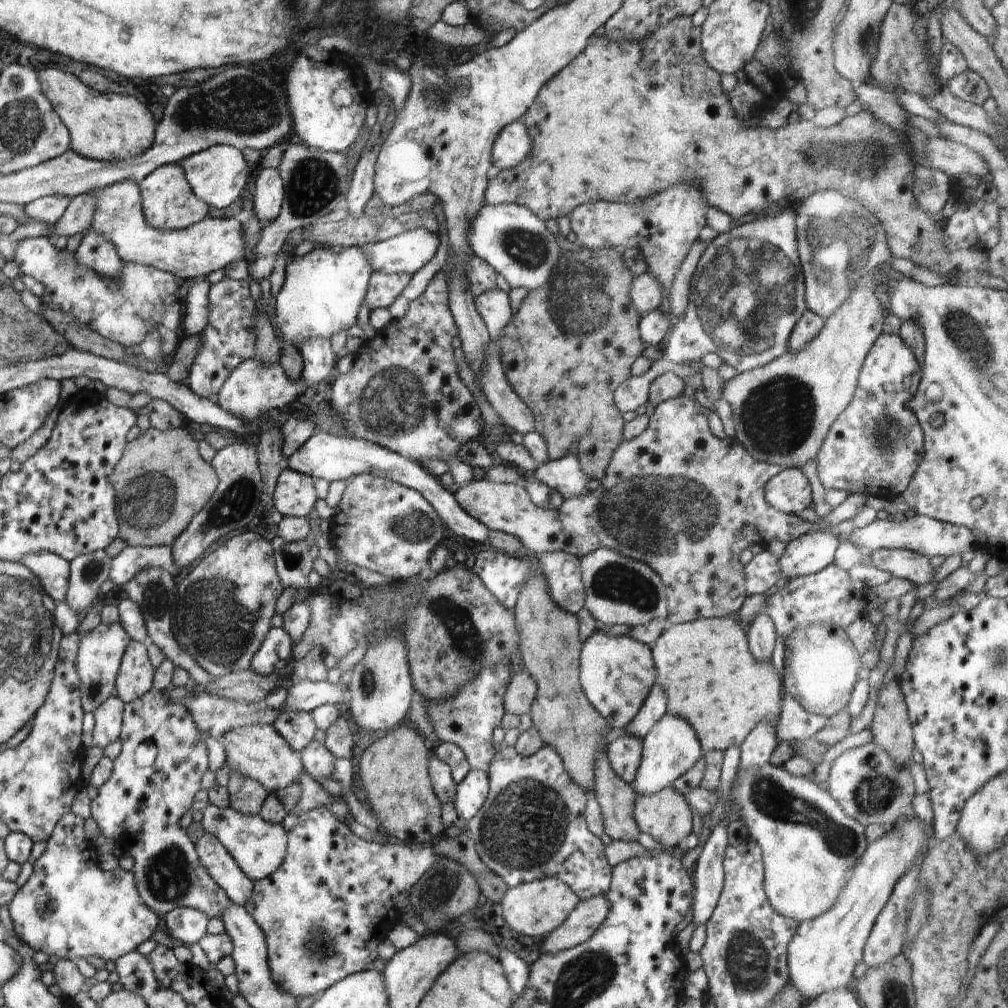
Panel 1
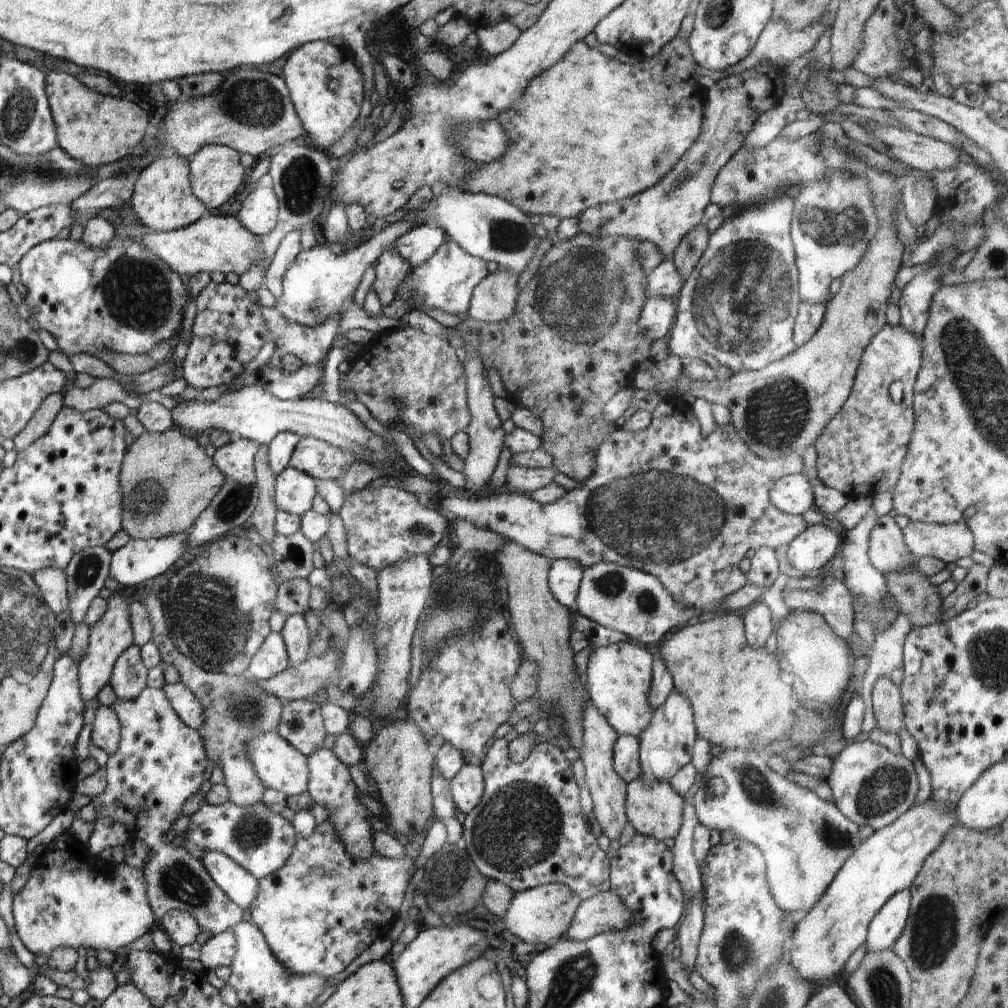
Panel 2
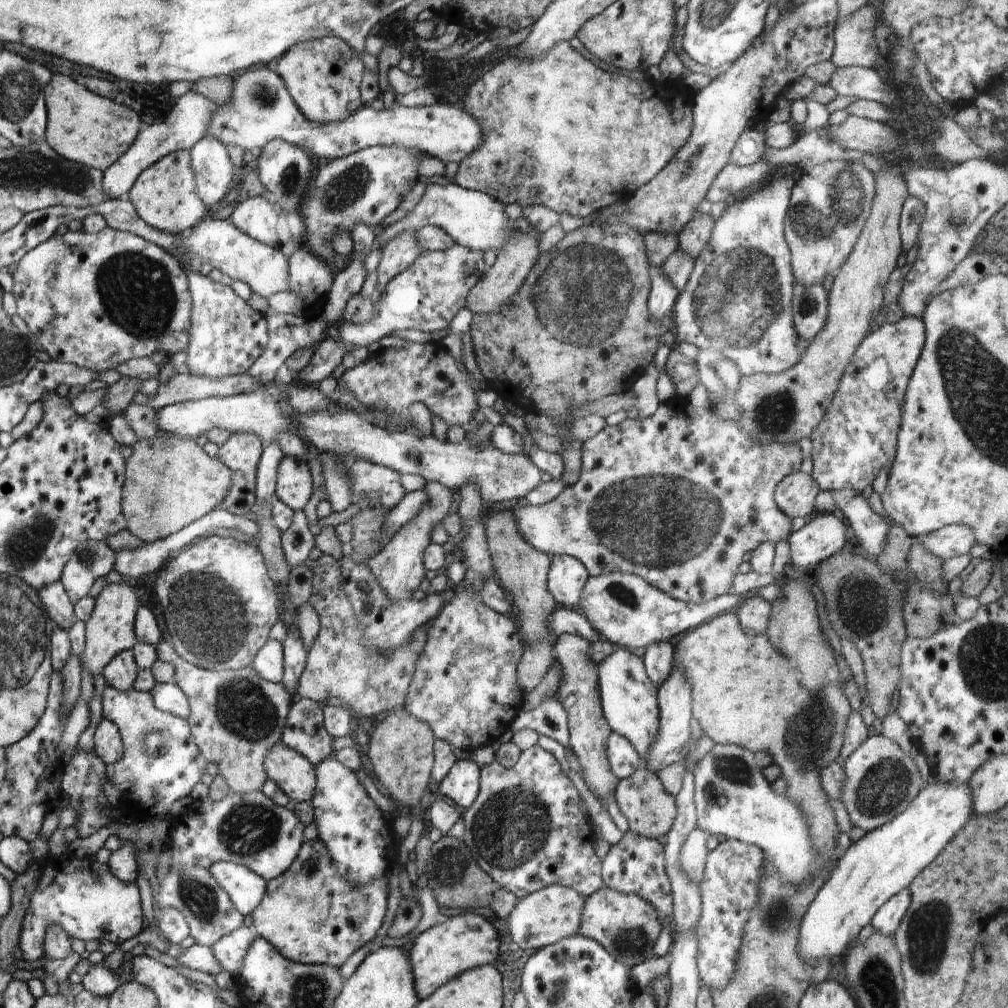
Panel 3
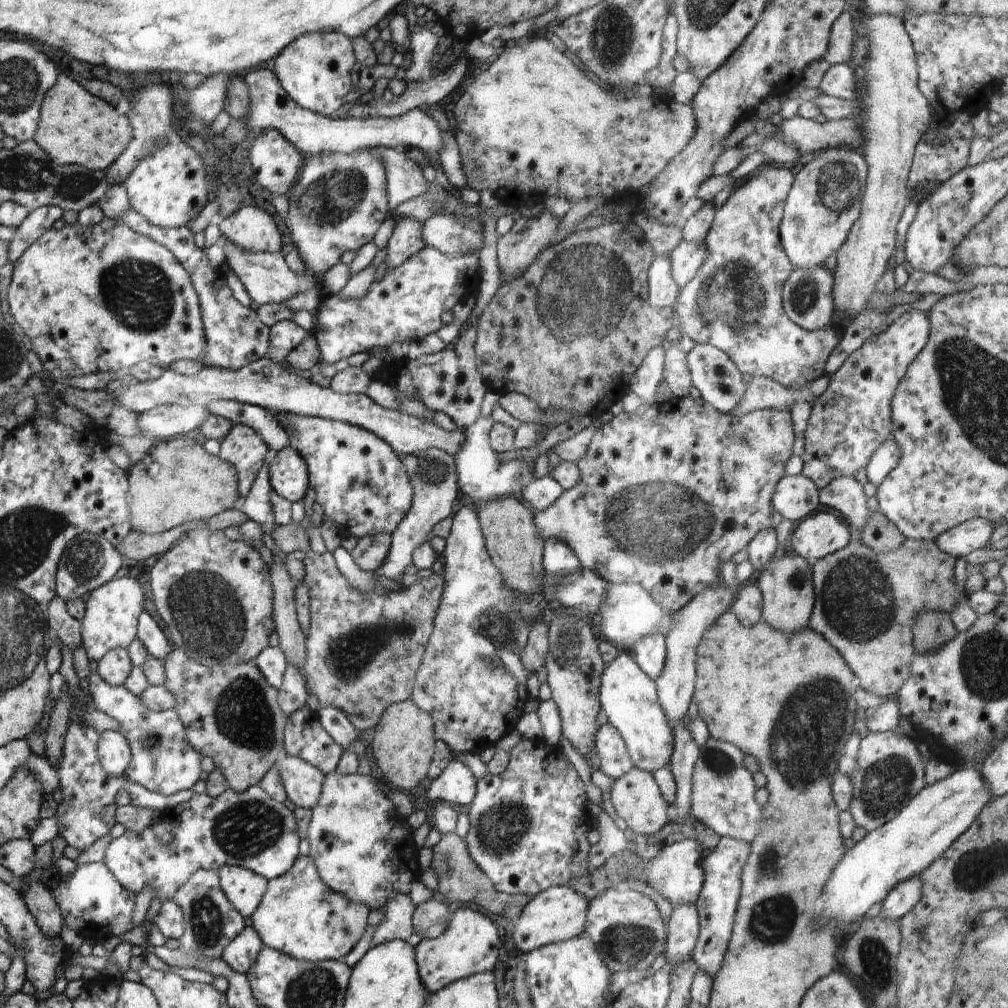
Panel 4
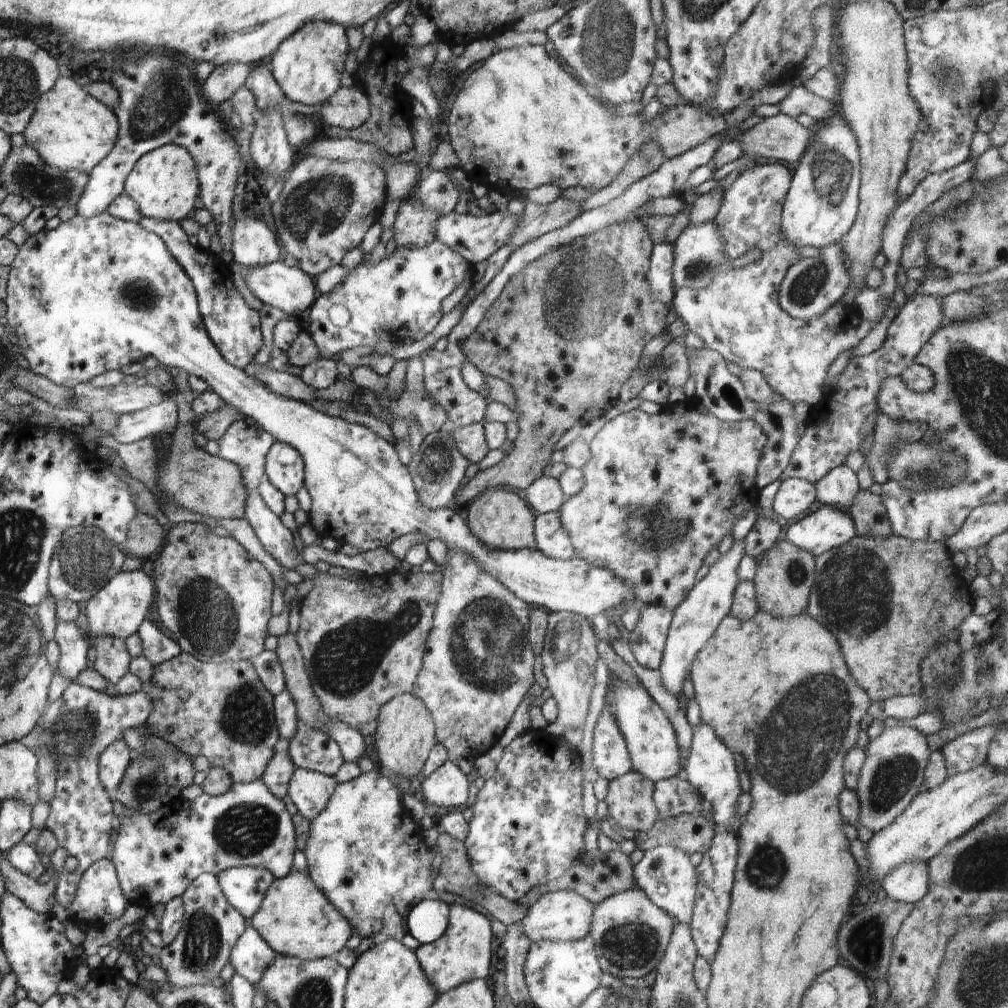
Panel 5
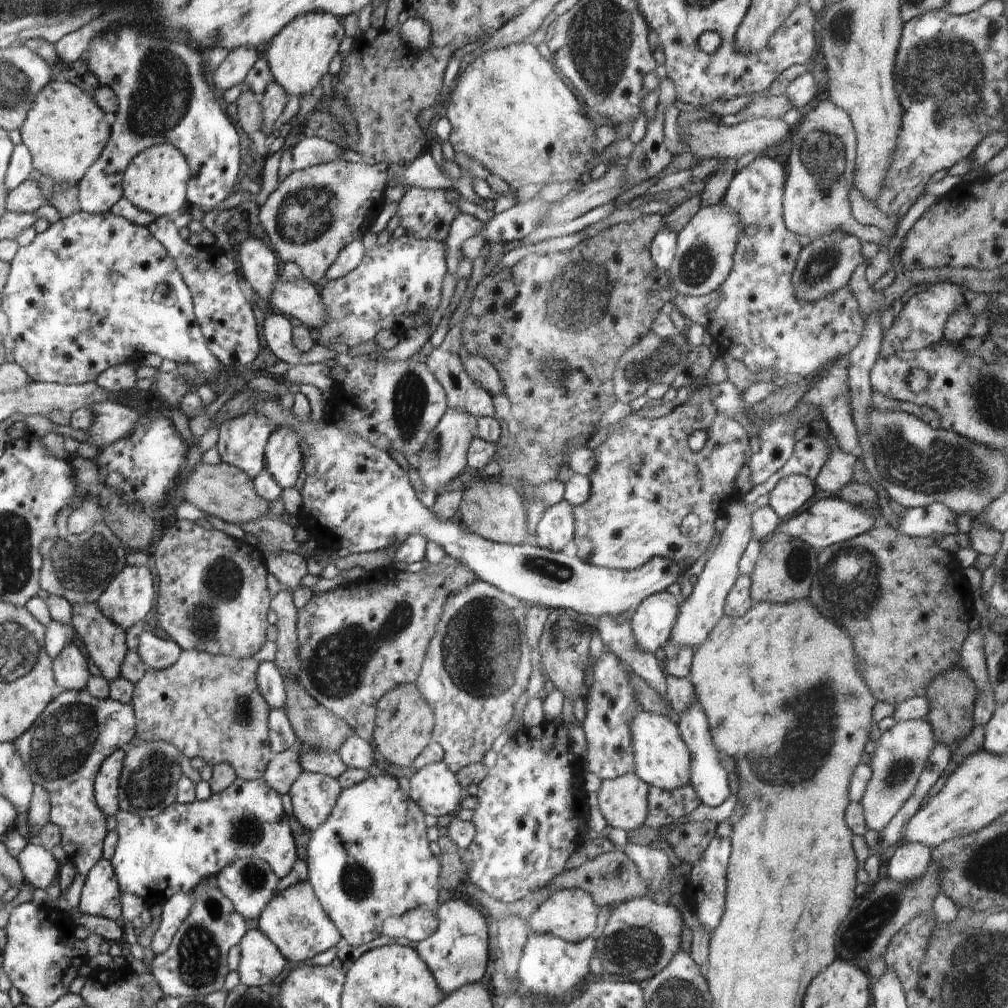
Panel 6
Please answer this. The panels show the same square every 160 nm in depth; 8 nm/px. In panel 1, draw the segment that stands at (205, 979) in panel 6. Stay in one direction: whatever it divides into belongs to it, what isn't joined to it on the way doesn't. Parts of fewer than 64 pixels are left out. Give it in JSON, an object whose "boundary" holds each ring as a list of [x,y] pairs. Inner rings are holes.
{"boundary":[[[151,689],[149,693],[144,694],[144,696],[138,698],[134,702],[128,702],[126,706],[124,706],[123,724],[119,739],[122,741],[122,752],[120,752],[118,758],[113,761],[114,766],[112,775],[98,790],[98,796],[91,801],[91,816],[96,823],[98,823],[100,833],[108,841],[121,844],[121,846],[124,847],[124,851],[134,859],[134,866],[132,867],[131,872],[134,875],[134,882],[137,884],[137,889],[140,891],[141,899],[144,900],[145,906],[156,912],[158,916],[164,918],[166,917],[166,914],[169,914],[175,907],[186,906],[204,912],[210,919],[220,917],[220,914],[230,906],[231,901],[224,893],[224,890],[222,890],[222,888],[220,888],[220,886],[218,886],[218,884],[216,884],[208,875],[206,868],[200,863],[195,844],[192,843],[188,834],[186,834],[186,830],[179,825],[182,817],[190,810],[190,807],[192,807],[195,794],[201,790],[202,778],[204,777],[206,770],[209,770],[208,754],[204,744],[202,744],[202,736],[200,736],[200,732],[198,731],[198,728],[196,728],[192,716],[190,716],[188,708],[186,708],[183,702],[174,702],[174,700],[170,700],[162,691]]]}

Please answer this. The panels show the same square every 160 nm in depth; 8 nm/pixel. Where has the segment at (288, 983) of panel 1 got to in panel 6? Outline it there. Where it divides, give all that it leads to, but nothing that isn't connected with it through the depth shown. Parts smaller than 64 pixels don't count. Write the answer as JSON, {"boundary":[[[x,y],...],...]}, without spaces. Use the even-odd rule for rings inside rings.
{"boundary":[[[309,881],[298,882],[282,892],[275,892],[258,918],[257,929],[276,946],[289,965],[303,964],[336,946],[342,939],[340,930],[324,912]]]}

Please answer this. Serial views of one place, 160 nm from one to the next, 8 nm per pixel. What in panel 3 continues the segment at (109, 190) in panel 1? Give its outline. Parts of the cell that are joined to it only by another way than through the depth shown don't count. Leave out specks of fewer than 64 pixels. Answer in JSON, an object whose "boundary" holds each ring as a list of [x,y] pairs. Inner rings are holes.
{"boundary":[[[207,218],[201,221],[193,229],[180,234],[180,248],[182,248],[182,254],[187,256],[186,264],[190,256],[198,256],[202,263],[210,264],[212,268],[216,268],[221,273],[228,275],[232,281],[246,282],[246,285],[252,292],[256,292],[256,294],[266,299],[276,294],[276,292],[284,292],[288,288],[288,262],[287,258],[282,255],[282,252],[278,248],[262,244],[262,242],[254,240],[252,236],[240,232],[229,219]]]}

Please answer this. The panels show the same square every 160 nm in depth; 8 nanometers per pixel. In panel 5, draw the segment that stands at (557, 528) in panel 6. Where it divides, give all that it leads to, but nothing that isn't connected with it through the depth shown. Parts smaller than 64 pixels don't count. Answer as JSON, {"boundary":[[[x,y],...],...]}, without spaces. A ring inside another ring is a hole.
{"boundary":[[[561,511],[541,513],[534,524],[536,546],[540,552],[556,559],[568,559],[576,554],[571,533],[561,521]]]}

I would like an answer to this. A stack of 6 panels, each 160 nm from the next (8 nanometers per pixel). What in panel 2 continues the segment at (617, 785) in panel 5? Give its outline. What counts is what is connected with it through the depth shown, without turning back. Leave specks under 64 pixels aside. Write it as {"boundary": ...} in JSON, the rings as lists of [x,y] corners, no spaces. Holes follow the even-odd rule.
{"boundary":[[[639,777],[627,784],[625,814],[636,833],[671,843],[683,818],[683,796],[677,794],[667,781],[648,781]]]}

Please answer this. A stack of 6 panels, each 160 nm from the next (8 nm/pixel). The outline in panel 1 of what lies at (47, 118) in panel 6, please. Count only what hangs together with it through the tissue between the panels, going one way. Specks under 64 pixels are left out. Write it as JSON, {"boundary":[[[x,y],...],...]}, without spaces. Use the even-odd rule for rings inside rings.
{"boundary":[[[50,68],[38,70],[42,94],[70,132],[70,148],[75,154],[96,161],[124,161],[138,158],[154,144],[154,120],[150,110],[134,96],[103,94],[84,86],[76,76]]]}

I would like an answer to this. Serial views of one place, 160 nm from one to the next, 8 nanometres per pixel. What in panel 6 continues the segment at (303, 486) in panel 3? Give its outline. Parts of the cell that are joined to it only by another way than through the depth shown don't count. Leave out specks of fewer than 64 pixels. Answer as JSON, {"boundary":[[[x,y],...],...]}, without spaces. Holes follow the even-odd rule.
{"boundary":[[[277,426],[271,434],[265,448],[265,469],[280,489],[295,486],[303,470],[303,456],[292,428]]]}

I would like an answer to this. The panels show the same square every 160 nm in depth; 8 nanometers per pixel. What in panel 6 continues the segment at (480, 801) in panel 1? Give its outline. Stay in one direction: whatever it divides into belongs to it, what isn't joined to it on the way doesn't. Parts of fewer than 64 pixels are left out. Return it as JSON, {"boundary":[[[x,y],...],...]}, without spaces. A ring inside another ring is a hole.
{"boundary":[[[443,761],[428,764],[409,778],[409,796],[426,815],[454,815],[460,810],[462,788]]]}

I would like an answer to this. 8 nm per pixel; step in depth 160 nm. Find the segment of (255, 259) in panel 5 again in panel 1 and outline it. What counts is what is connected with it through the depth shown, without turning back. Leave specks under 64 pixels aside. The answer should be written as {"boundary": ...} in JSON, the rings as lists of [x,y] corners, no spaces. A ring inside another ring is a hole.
{"boundary":[[[259,168],[252,178],[254,212],[266,229],[280,213],[284,202],[284,184],[276,168]]]}

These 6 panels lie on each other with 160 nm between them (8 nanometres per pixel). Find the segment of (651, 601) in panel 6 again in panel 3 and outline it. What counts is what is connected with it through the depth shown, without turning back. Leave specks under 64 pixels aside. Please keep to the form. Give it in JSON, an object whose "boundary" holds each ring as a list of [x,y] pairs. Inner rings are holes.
{"boundary":[[[668,641],[652,644],[641,653],[641,658],[649,680],[659,689],[675,668],[674,648]]]}

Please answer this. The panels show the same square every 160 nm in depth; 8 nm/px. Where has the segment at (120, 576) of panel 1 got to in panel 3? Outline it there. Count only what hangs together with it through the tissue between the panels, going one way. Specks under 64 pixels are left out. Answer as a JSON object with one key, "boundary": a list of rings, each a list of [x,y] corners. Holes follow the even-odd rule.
{"boundary":[[[215,509],[206,514],[202,519],[188,524],[188,526],[168,536],[166,539],[143,543],[136,550],[120,550],[117,555],[116,571],[122,576],[129,576],[131,578],[140,578],[140,576],[143,577],[152,574],[152,572],[158,572],[166,566],[166,562],[182,551],[183,548],[196,544],[200,538],[212,534],[214,530],[219,528],[238,530],[252,537],[258,537],[258,524],[246,518],[245,515],[232,515],[230,512],[226,512],[226,510]]]}

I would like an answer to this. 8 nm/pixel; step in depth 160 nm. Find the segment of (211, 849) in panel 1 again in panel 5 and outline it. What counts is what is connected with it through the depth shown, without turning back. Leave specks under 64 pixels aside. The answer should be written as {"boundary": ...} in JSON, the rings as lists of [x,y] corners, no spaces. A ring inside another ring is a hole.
{"boundary":[[[232,867],[217,874],[226,900],[246,919],[259,911],[262,899],[275,879],[262,867]]]}

